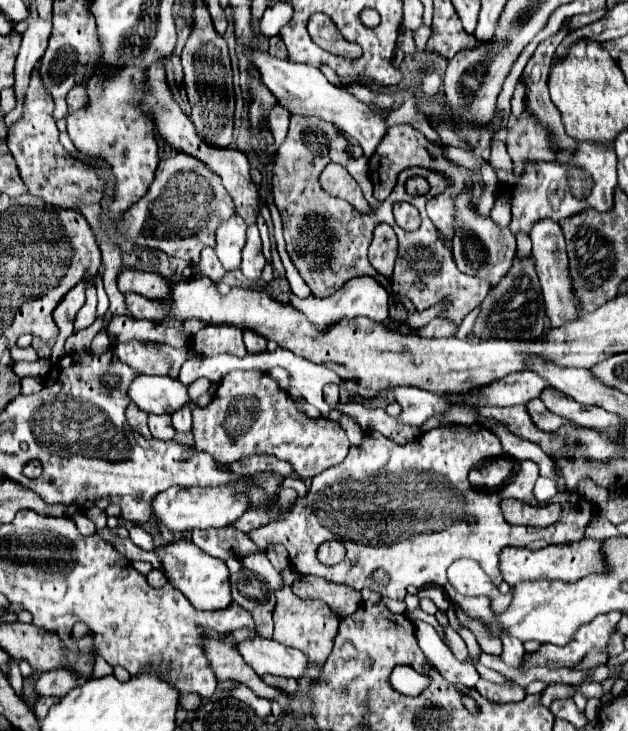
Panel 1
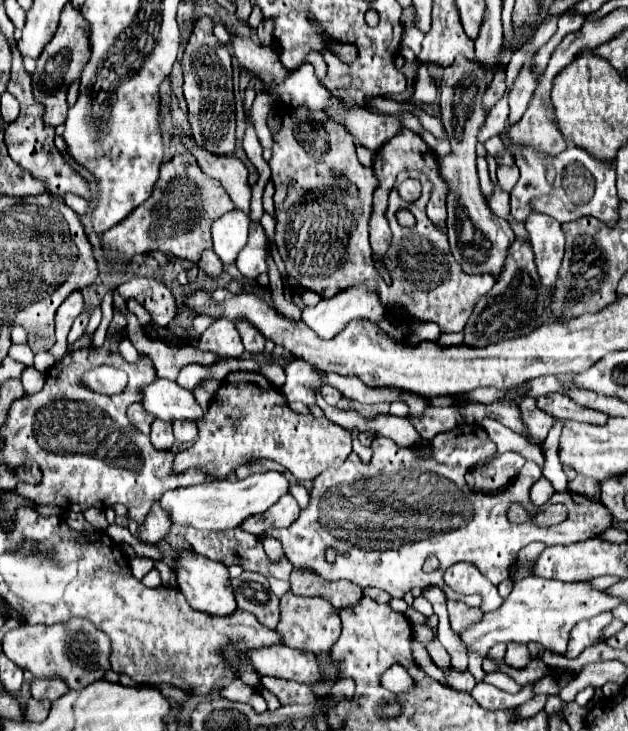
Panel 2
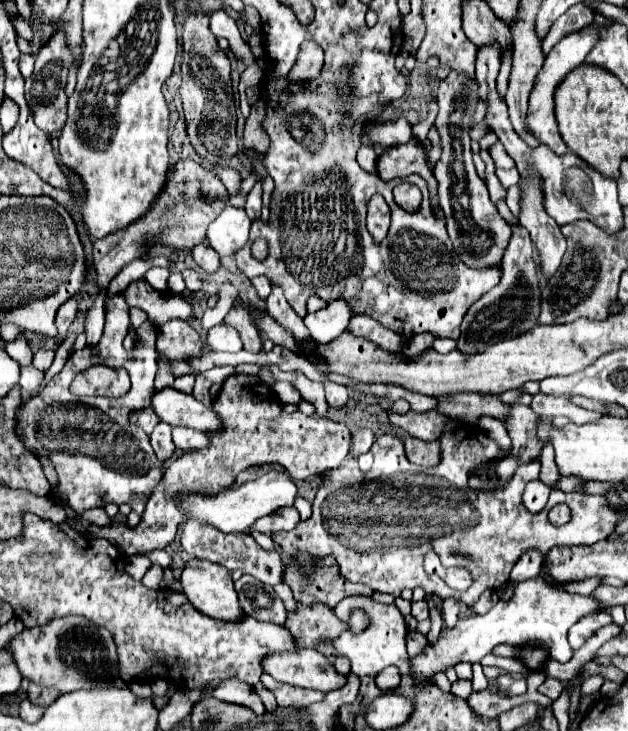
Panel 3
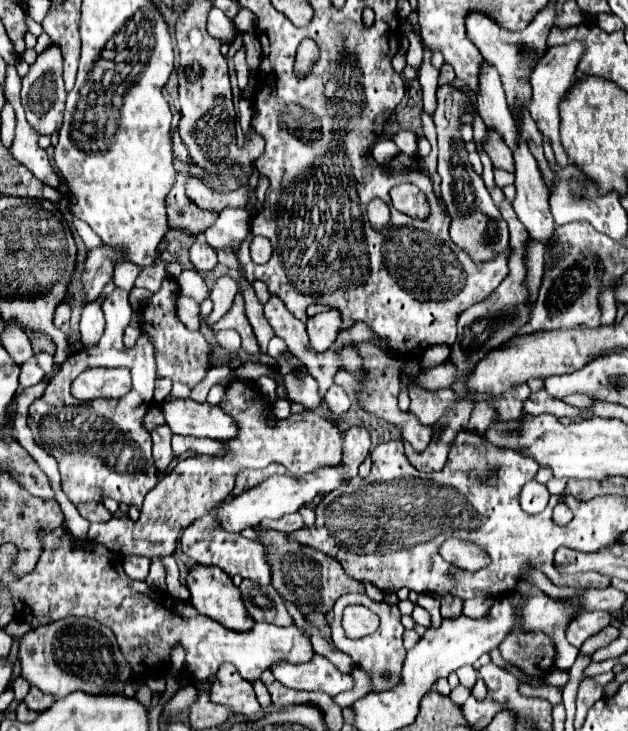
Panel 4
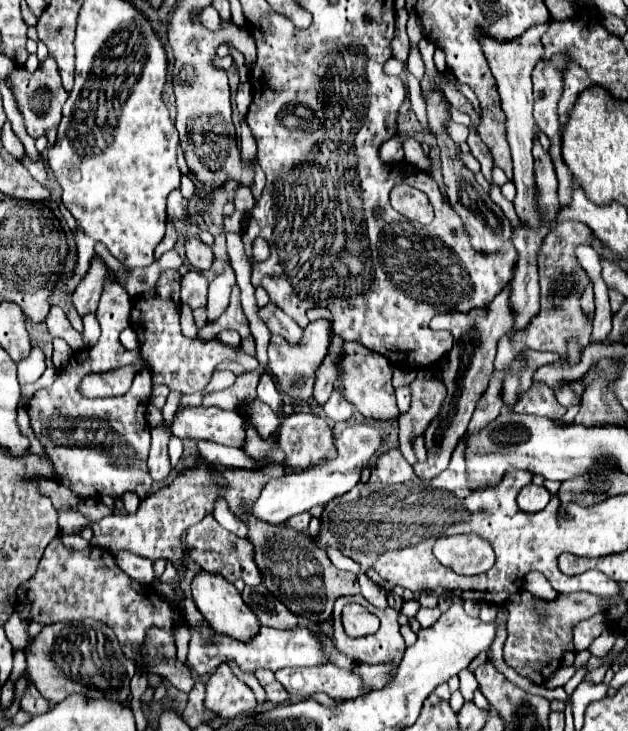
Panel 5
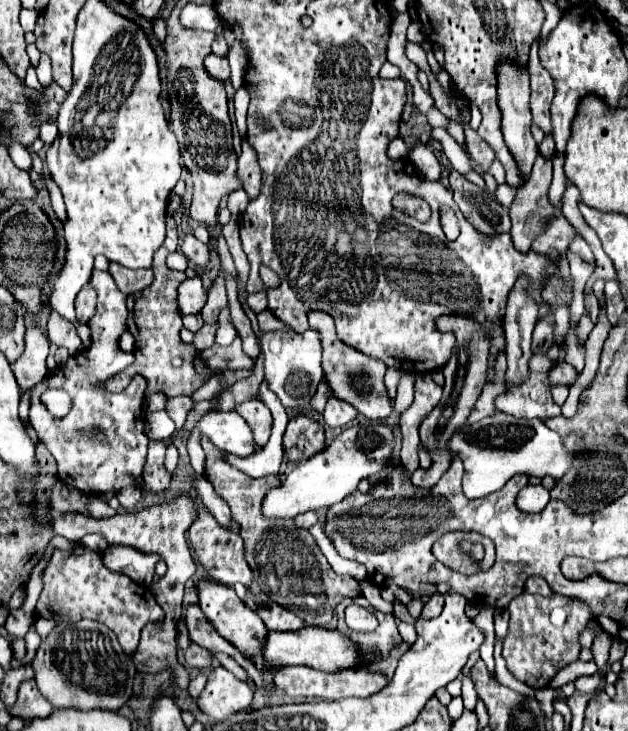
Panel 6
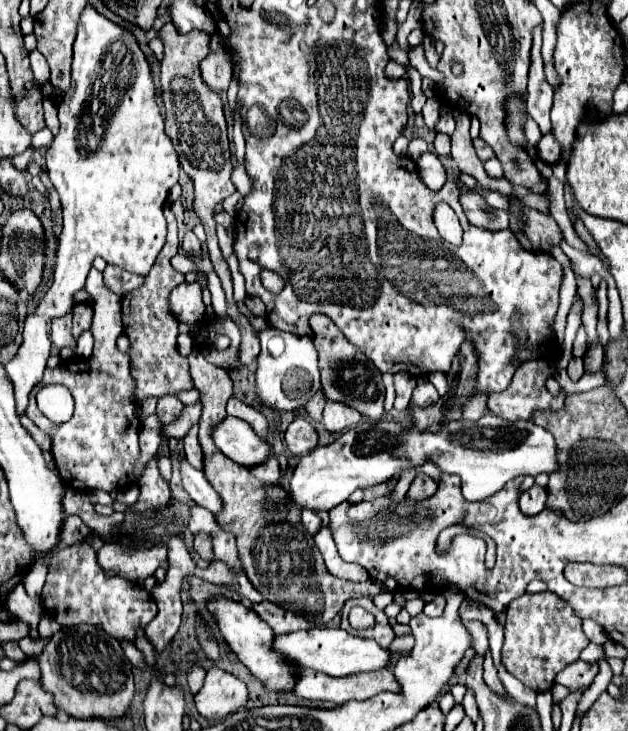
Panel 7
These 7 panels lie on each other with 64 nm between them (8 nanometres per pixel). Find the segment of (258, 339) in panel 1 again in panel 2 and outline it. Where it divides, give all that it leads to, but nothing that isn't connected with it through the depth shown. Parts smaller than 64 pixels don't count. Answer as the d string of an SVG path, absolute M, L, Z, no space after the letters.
M236 320L236 328L238 328L240 336L242 336L242 342L244 342L246 352L250 352L250 354L260 354L260 352L264 352L264 342L266 342L266 338L260 336L260 332L258 332L252 324L248 324L246 320Z

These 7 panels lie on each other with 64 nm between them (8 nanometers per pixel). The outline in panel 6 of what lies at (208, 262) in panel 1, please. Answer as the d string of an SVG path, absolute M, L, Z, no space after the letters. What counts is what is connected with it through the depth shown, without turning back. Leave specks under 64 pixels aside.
M188 234L188 236L184 238L182 252L186 254L186 258L188 258L192 264L196 264L196 266L200 266L200 268L208 266L208 262L210 262L210 246L208 246L208 244L202 244L198 238L194 238L194 234Z

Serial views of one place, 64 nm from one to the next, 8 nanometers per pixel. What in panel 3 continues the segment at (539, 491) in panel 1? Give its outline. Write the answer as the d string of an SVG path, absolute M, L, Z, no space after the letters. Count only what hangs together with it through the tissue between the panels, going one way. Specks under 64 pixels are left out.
M532 480L532 482L526 486L526 492L524 492L524 506L526 506L530 512L540 512L540 510L544 510L550 492L552 492L552 488L550 488L548 484L544 484L542 480Z

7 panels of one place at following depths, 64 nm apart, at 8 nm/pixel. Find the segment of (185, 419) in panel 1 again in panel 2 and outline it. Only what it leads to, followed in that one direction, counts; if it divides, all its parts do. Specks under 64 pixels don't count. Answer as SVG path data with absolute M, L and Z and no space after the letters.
M176 420L174 422L174 436L180 442L194 442L196 440L196 424L192 420Z

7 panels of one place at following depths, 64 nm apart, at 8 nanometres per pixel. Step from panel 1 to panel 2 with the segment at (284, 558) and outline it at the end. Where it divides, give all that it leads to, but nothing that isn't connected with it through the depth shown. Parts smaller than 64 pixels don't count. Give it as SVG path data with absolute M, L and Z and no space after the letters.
M266 538L262 542L262 546L264 546L264 550L266 550L266 554L268 554L270 560L282 560L284 558L284 550L282 550L282 544L278 540Z

